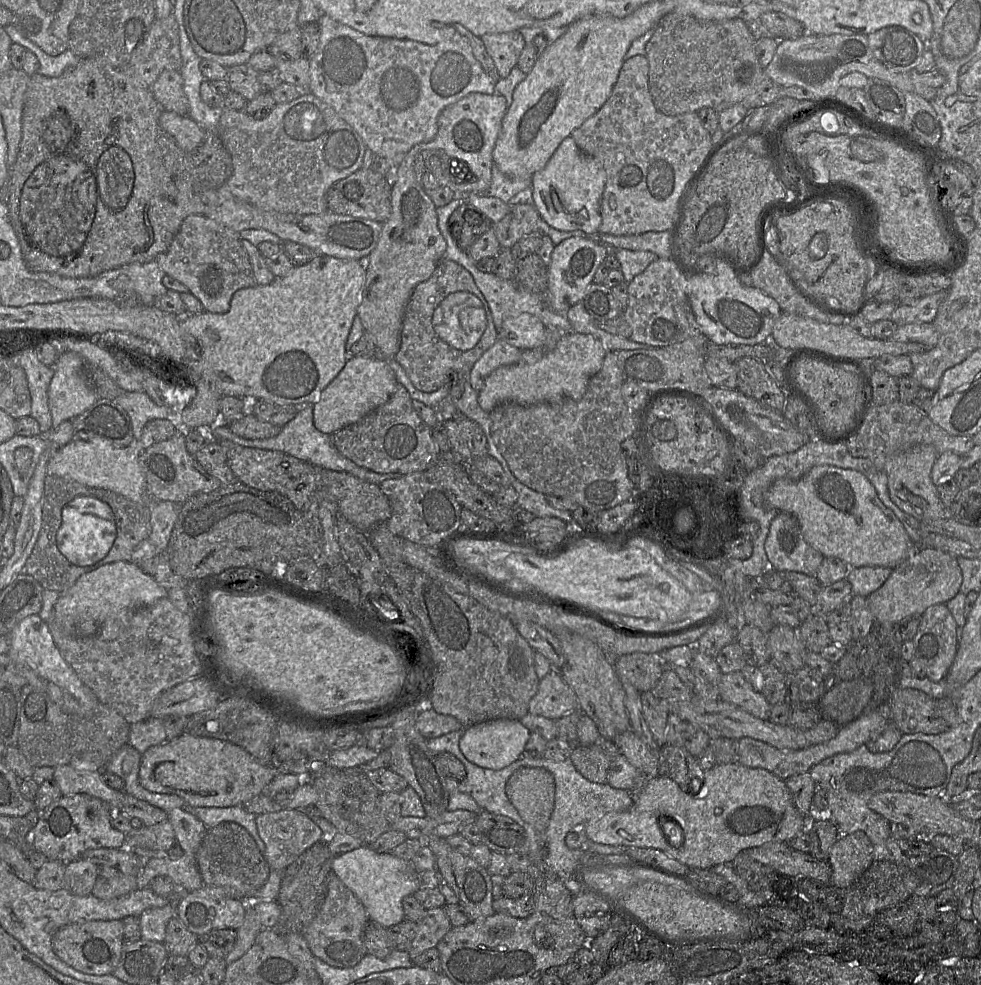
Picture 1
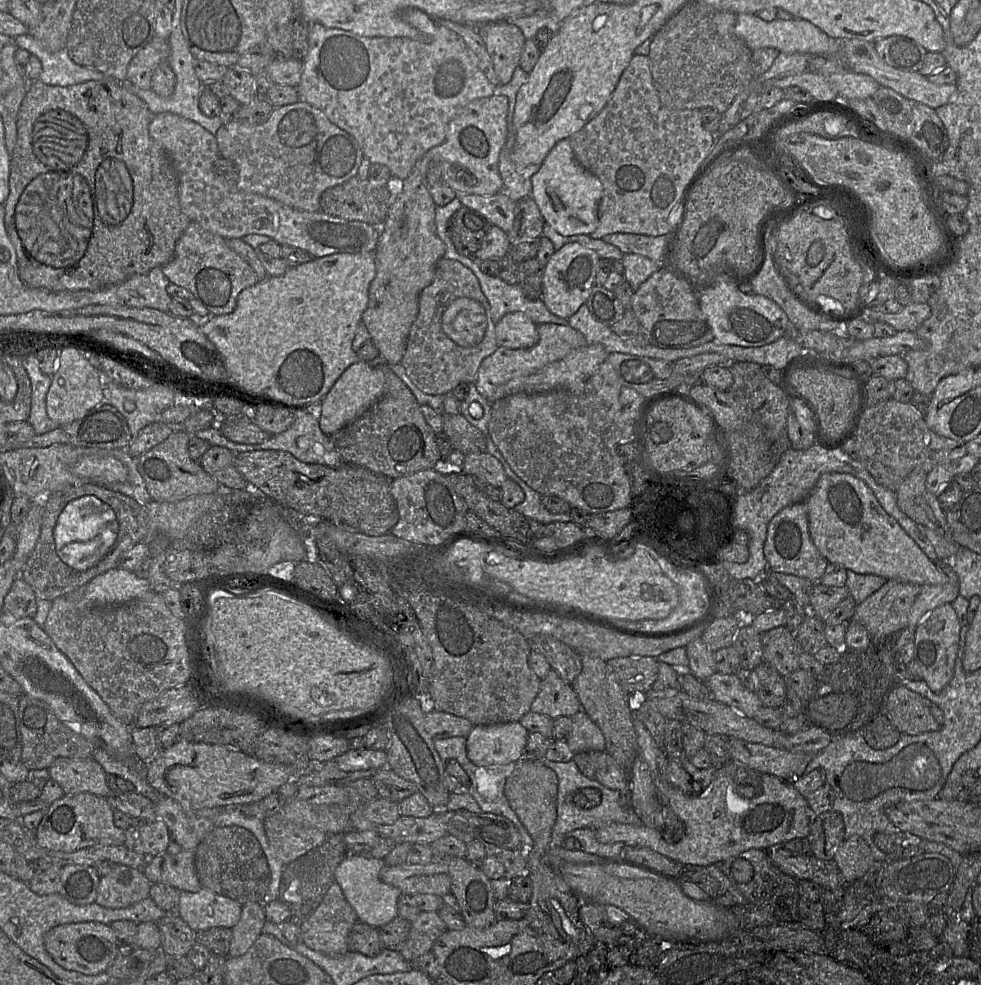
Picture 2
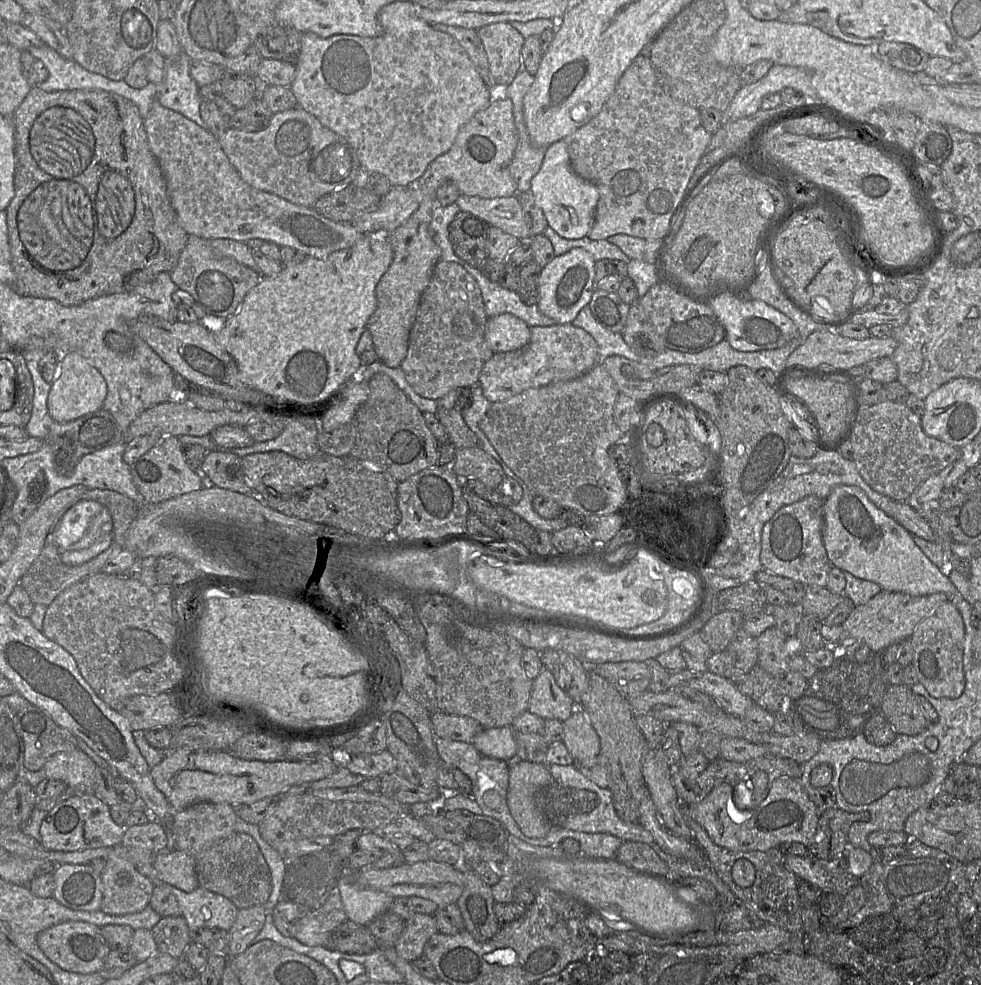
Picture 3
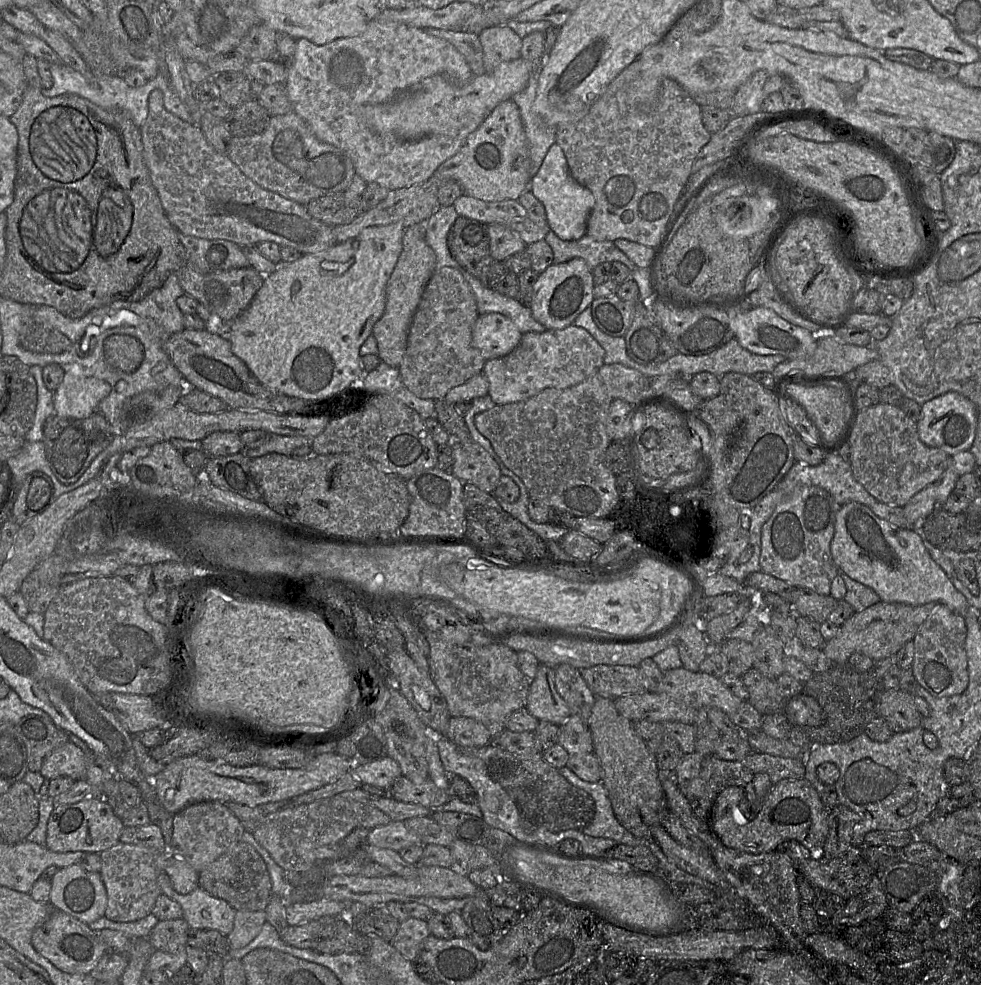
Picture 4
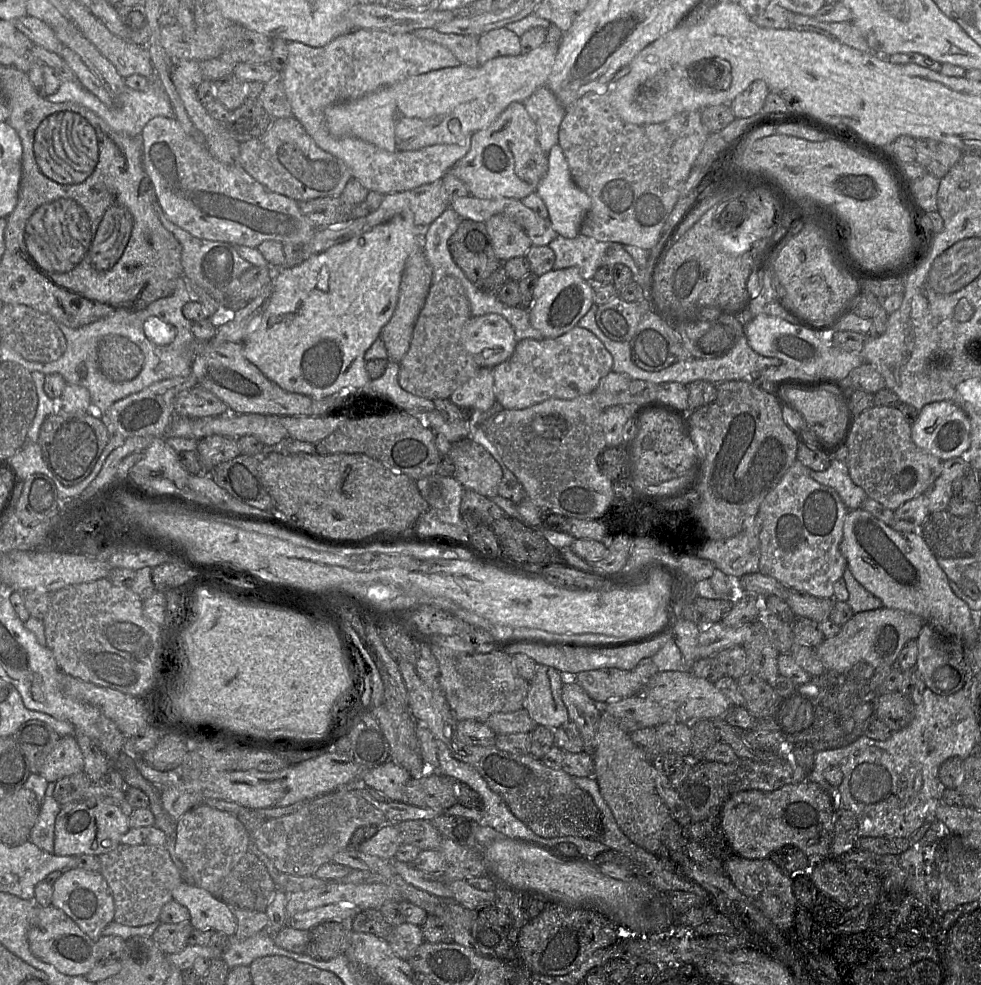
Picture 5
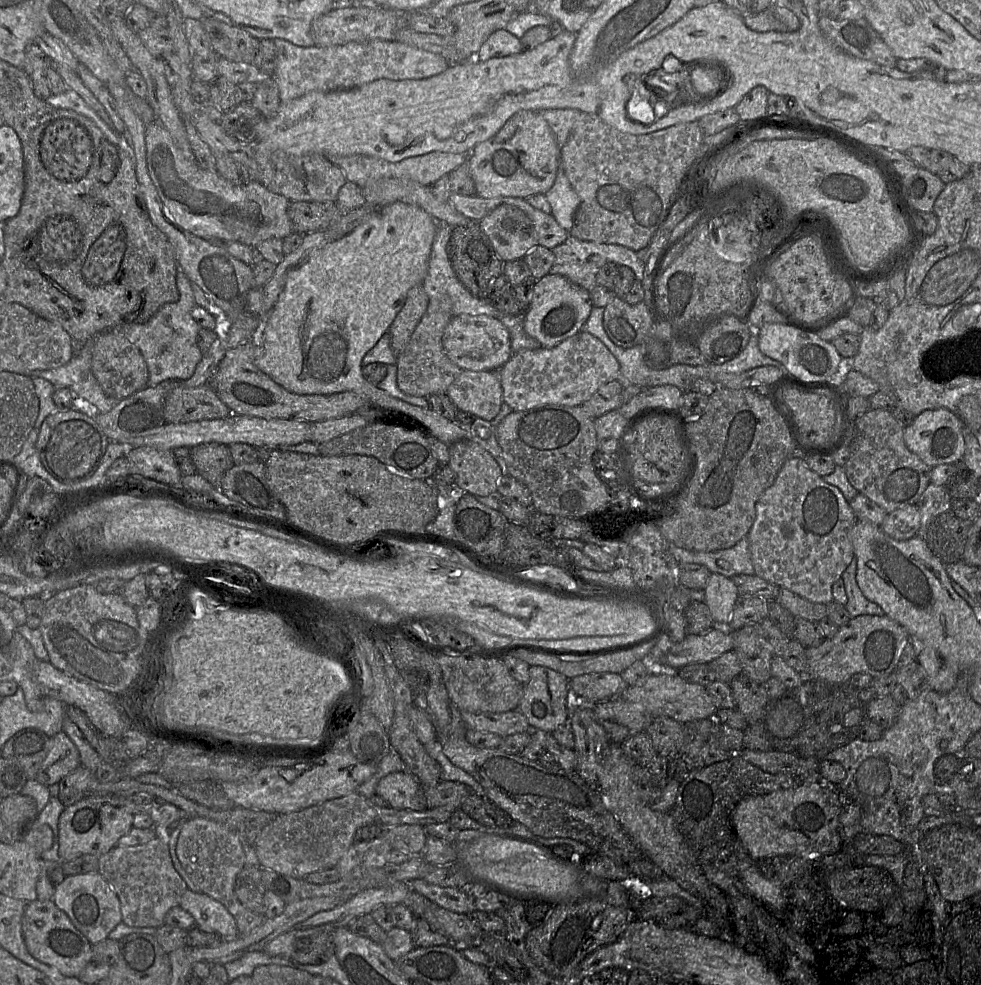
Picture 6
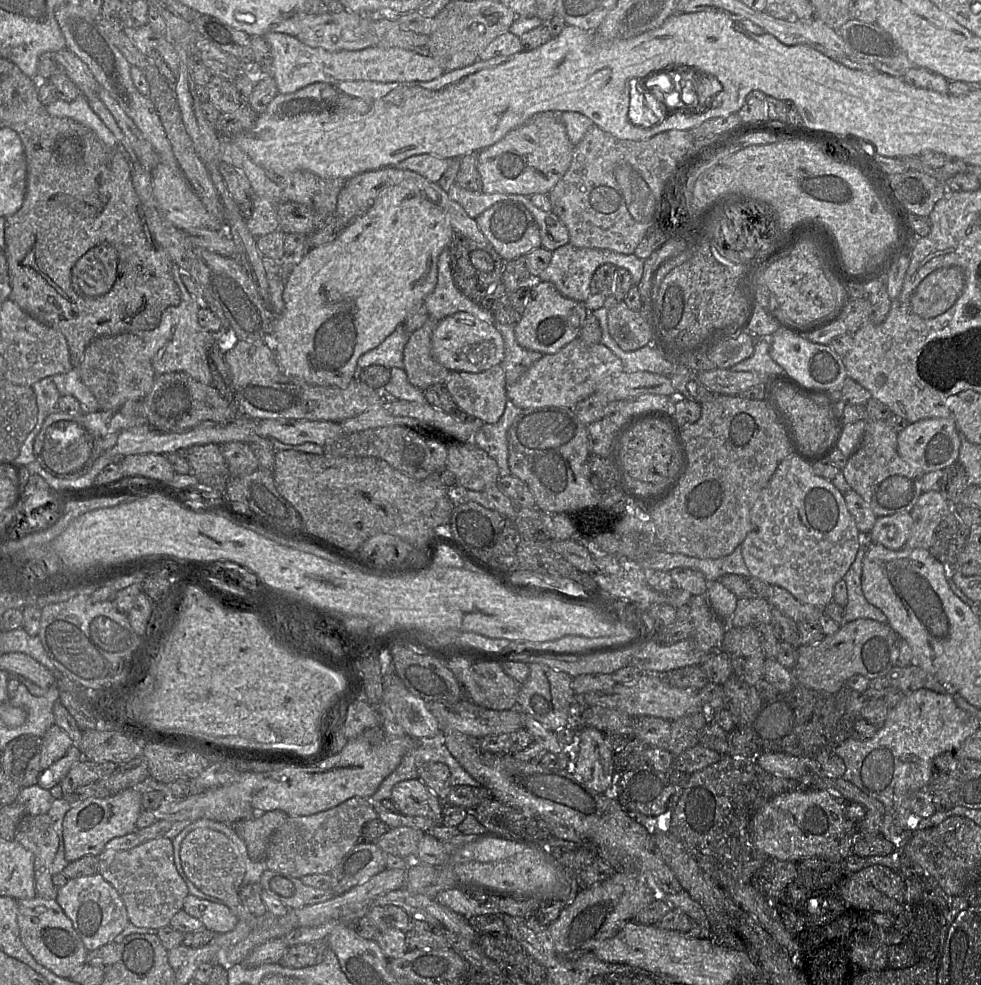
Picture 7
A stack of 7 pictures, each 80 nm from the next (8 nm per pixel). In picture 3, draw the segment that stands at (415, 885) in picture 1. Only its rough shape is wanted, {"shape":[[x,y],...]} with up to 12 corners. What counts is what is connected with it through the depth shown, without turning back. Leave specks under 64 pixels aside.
{"shape":[[346,873],[337,887],[348,920],[362,926],[395,899],[360,887]]}

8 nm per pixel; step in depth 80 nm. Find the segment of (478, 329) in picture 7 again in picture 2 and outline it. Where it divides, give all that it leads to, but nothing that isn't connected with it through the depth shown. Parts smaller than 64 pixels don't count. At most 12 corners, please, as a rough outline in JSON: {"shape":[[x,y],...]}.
{"shape":[[522,312],[495,324],[498,347],[537,344],[537,326]]}

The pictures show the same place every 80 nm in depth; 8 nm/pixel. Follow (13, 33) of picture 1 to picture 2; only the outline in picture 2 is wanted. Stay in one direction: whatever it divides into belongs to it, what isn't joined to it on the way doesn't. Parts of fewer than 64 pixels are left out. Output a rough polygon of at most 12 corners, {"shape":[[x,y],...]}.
{"shape":[[29,34],[18,48],[40,60],[39,79],[71,86],[106,79],[75,63],[65,48],[52,52]]}

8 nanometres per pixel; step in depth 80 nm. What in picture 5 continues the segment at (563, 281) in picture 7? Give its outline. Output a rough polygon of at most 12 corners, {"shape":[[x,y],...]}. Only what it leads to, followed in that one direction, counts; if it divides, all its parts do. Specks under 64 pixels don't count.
{"shape":[[579,234],[558,236],[552,270],[577,267],[592,282],[604,265],[624,264],[640,275],[631,255],[617,242]]}

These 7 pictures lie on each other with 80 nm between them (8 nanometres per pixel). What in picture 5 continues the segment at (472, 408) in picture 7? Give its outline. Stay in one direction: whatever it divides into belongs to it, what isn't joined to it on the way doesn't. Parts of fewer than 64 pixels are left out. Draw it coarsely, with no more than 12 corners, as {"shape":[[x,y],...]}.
{"shape":[[479,368],[450,395],[458,407],[489,410],[496,401],[492,369]]}

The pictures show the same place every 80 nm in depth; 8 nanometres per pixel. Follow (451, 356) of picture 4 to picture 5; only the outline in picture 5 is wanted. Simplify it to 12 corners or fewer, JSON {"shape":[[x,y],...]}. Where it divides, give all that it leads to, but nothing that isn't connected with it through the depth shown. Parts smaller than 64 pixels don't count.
{"shape":[[461,282],[433,283],[398,382],[449,398],[480,368],[460,342],[471,318]]}

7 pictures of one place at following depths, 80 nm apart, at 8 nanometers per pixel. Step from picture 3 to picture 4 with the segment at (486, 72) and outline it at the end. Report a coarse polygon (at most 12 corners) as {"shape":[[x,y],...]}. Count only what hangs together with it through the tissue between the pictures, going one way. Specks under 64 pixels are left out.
{"shape":[[420,28],[450,42],[473,74],[486,73],[479,35],[460,29]]}

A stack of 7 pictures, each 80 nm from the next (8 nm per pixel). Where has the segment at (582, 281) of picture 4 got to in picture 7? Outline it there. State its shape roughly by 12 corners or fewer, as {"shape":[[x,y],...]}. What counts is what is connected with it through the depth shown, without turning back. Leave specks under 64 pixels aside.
{"shape":[[533,280],[514,327],[525,349],[554,354],[589,312],[553,283]]}

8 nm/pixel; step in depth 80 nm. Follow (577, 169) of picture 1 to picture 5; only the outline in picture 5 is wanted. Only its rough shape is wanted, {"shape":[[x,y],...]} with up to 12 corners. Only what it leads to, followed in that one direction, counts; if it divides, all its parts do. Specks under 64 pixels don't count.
{"shape":[[559,143],[536,193],[553,229],[577,237],[591,199],[572,180]]}

